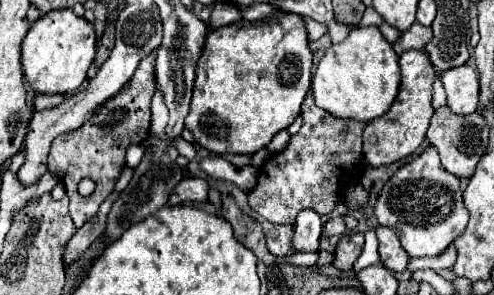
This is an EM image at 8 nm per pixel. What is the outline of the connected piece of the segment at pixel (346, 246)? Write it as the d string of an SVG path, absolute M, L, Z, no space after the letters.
M347 234L341 238L341 242L335 248L335 262L333 266L341 272L347 272L353 268L355 260L359 258L363 250L363 234Z

